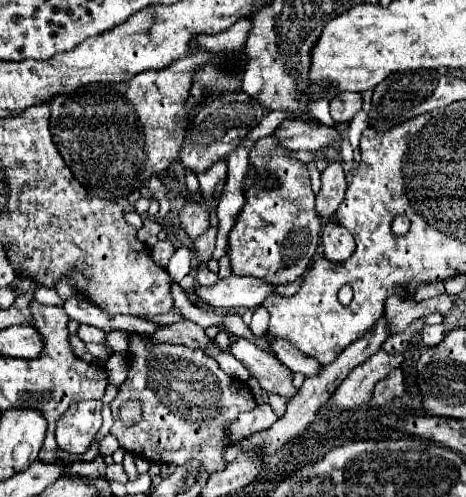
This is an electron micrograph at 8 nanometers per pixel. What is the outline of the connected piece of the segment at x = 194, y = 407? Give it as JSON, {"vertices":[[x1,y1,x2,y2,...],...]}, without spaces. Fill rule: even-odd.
{"vertices":[[138,333,130,337,126,359,130,361,130,371,110,403,114,415,110,433,116,435,120,447,154,463,184,465,188,459,198,459,208,473,222,471,226,467,222,459,226,427,240,413,256,407,250,387,226,375,218,363,200,349,194,351,186,345,170,343,150,345],[128,399,140,399,144,403,144,419,134,427,124,427,118,419,118,407]]}

